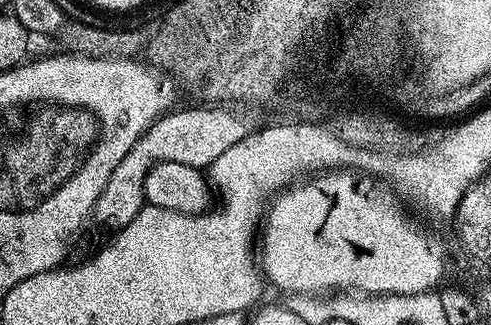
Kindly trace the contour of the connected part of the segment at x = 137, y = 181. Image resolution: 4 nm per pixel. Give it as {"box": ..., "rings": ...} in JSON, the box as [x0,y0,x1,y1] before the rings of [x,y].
{"box":[91,104,258,232],"rings":[[[221,104],[193,105],[195,106],[190,110],[177,108],[164,114],[139,138],[135,148],[131,148],[131,152],[123,156],[115,172],[111,172],[111,180],[107,180],[103,192],[99,192],[99,200],[91,215],[94,223],[105,222],[109,232],[127,228],[127,224],[131,224],[131,220],[135,220],[137,213],[146,205],[143,180],[151,167],[160,162],[174,162],[207,168],[212,162],[219,160],[219,156],[223,156],[227,148],[239,144],[239,140],[252,134],[258,125],[257,118],[253,115],[256,113],[244,114],[245,110],[241,108],[226,108]]]}

